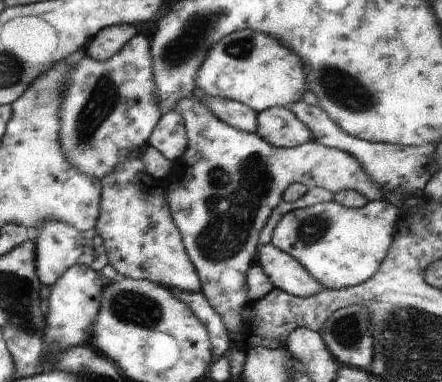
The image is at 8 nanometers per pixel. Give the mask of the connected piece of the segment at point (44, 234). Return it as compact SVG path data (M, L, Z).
M46 221L37 231L34 243L37 244L37 277L41 286L51 288L73 266L84 265L101 273L109 264L104 241L96 229L81 232L62 221Z

